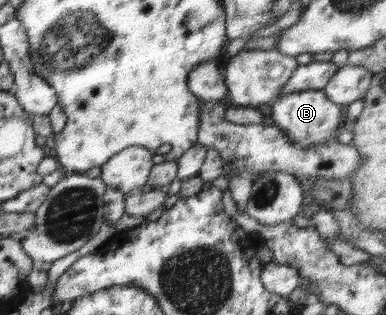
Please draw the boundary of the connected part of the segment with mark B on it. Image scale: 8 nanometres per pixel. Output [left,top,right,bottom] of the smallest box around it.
[269,89,343,147]

